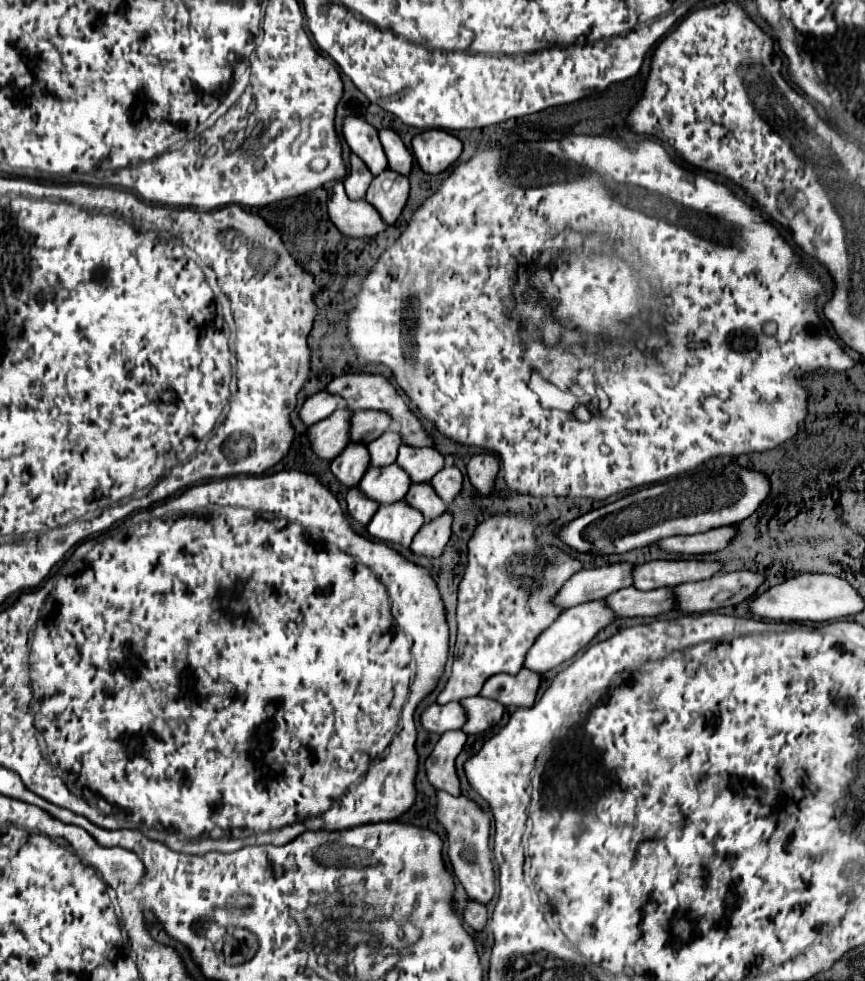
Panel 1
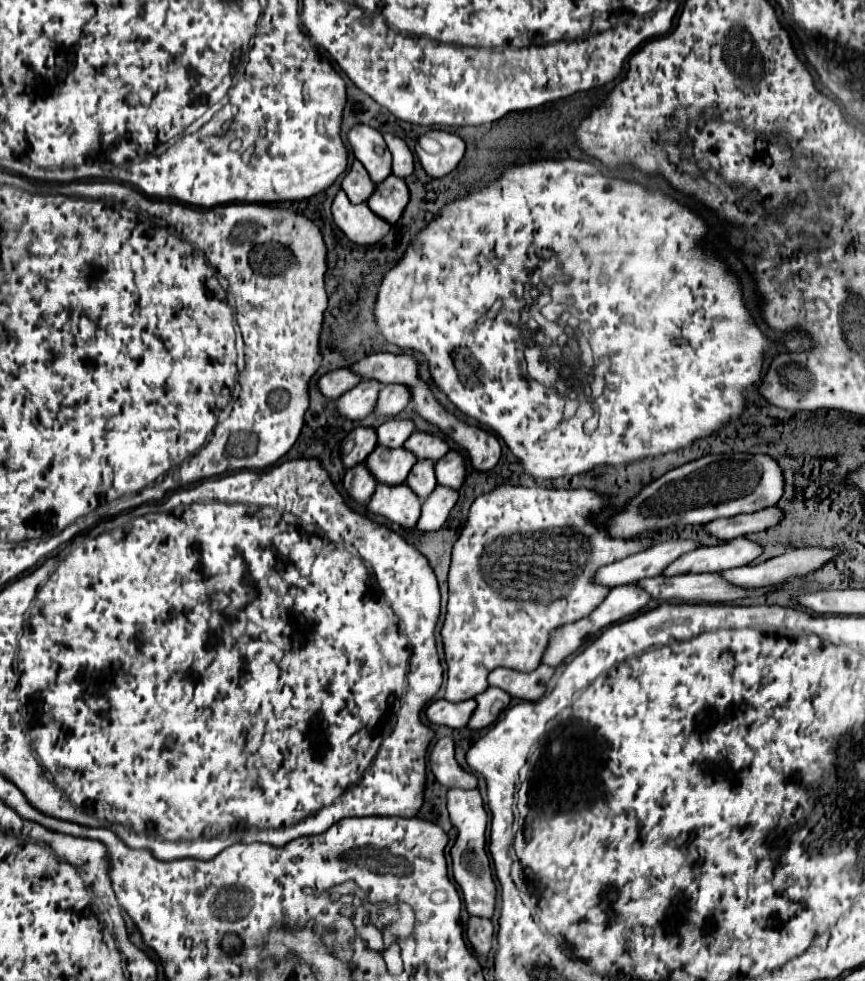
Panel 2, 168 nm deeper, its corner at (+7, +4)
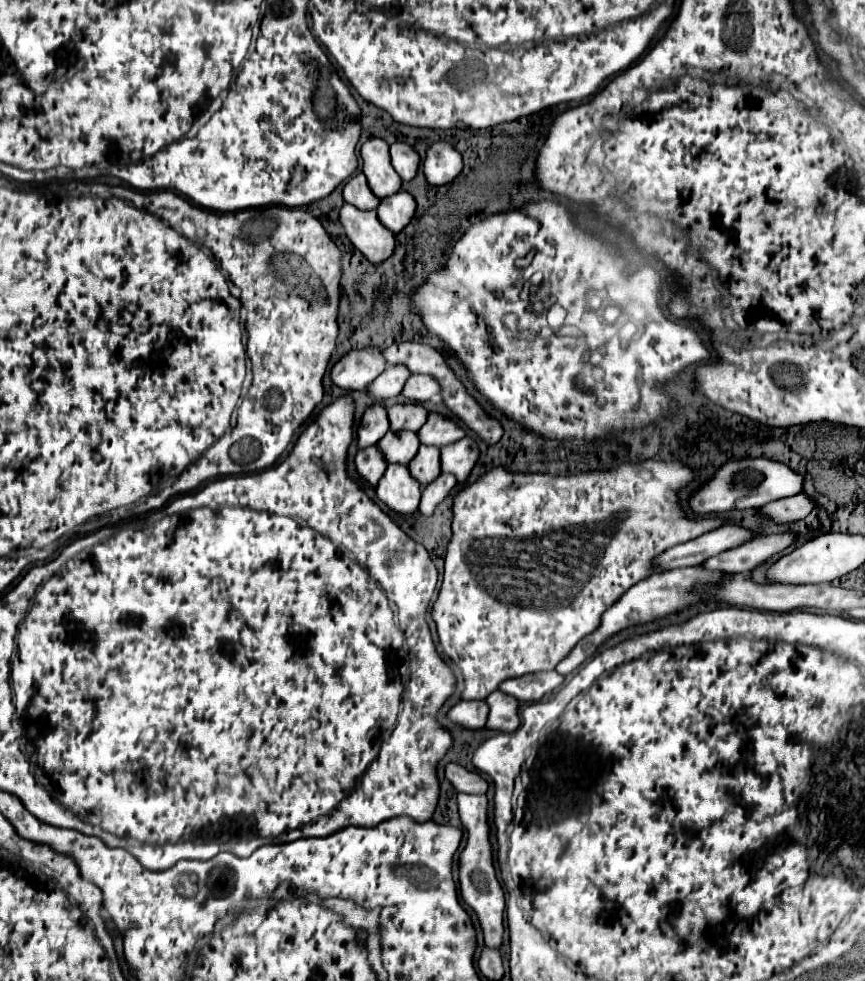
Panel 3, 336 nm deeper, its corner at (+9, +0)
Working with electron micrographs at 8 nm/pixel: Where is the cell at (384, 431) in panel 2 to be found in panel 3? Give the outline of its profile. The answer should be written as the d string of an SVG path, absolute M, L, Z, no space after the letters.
M415 403L393 405L387 409L387 415L389 415L391 431L413 431L413 433L417 433L427 419L427 411Z

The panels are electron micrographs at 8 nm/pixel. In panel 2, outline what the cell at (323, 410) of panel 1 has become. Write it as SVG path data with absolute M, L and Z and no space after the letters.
M341 367L341 369L329 371L321 377L319 379L319 389L325 397L337 399L343 393L347 393L349 389L353 389L359 381L361 381L359 373L355 373L351 367Z

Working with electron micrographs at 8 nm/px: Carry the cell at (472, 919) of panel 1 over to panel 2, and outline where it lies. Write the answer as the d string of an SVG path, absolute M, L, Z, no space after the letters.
M471 917L467 925L467 939L477 955L487 955L493 947L493 925L489 919Z

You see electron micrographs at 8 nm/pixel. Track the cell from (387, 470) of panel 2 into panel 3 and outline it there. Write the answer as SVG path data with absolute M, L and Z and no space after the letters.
M389 431L379 443L377 443L379 451L383 453L383 457L387 459L387 463L399 463L399 465L409 465L409 461L417 455L419 449L419 439L417 433L411 431L401 431L401 433L393 433Z

